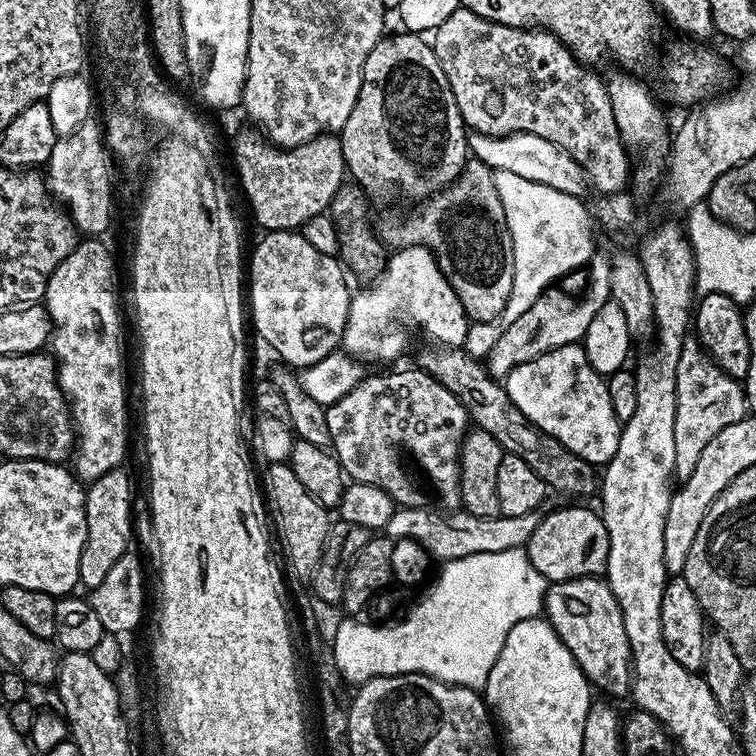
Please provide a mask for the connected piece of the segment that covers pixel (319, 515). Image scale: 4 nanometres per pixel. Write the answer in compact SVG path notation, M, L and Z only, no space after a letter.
M286 462L268 464L264 472L264 496L268 499L268 512L272 515L272 524L284 543L284 556L288 564L298 571L307 573L316 568L320 561L322 550L326 546L328 529L330 527L329 509L323 508L298 482L292 467Z

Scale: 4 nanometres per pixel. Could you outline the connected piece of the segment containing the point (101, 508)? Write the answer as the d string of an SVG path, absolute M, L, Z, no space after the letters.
M123 467L110 470L102 474L102 478L91 481L84 493L84 509L86 510L86 543L82 550L82 562L80 563L80 584L85 589L91 590L102 586L106 574L129 551L128 543L132 540L132 480L124 473Z

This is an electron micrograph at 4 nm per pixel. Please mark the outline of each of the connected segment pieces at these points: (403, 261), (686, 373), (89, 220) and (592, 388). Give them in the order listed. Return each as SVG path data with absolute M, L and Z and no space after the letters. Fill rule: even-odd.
M411 244L397 247L393 252L396 253L387 257L384 271L370 286L361 287L364 289L353 295L344 327L343 351L365 361L398 359L404 348L400 320L404 324L417 324L432 339L429 341L437 345L463 345L470 321L430 249L423 244Z
M685 339L682 354L678 356L676 371L676 417L674 418L674 466L675 475L681 481L694 474L694 465L698 462L706 442L719 434L725 426L738 422L746 414L744 385L726 374L711 356L705 352L699 339Z
M89 118L74 130L74 134L59 137L51 151L46 165L46 183L48 191L63 207L76 225L77 233L88 238L96 238L112 224L112 172L114 176L114 161L105 144L101 125L95 119Z
M583 343L558 346L558 350L550 350L530 362L522 362L522 366L510 370L503 385L514 406L518 406L518 410L522 410L522 414L526 414L526 418L534 426L541 428L547 436L553 436L555 440L562 442L562 446L574 450L578 458L594 466L606 466L614 458L614 450L618 450L622 422L614 414L614 406L610 406L608 381L598 370L594 370Z

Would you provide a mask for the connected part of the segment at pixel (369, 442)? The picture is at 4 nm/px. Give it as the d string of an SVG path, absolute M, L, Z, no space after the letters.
M412 366L405 372L388 372L385 376L371 376L369 375L356 384L354 390L350 390L350 394L343 396L337 404L327 405L326 408L326 426L330 426L330 438L332 439L330 448L336 459L340 461L341 468L355 483L378 486L382 490L386 490L386 494L390 494L390 498L396 501L397 505L405 508L435 508L445 512L457 511L461 507L460 447L470 428L468 412L462 406L462 402L458 402L458 398L454 398L454 394L450 394L450 390L446 390L446 386L442 386L442 382L435 380L428 372L423 372L419 366Z

